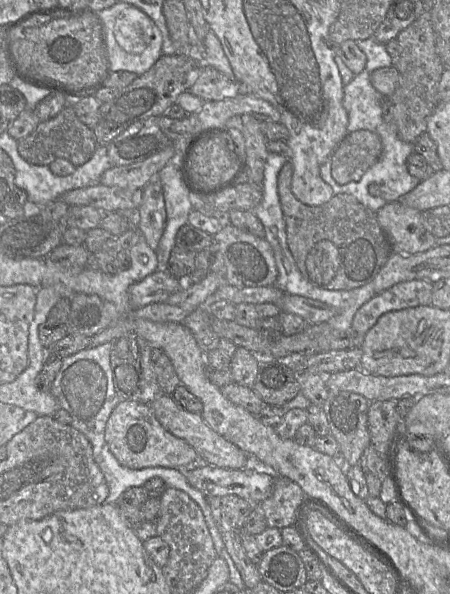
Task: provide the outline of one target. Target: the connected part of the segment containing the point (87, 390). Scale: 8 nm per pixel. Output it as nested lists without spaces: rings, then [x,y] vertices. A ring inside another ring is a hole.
[[[105,343],[97,347],[83,349],[65,358],[49,389],[59,403],[60,409],[66,410],[71,416],[71,425],[81,432],[92,446],[94,460],[103,473],[109,488],[109,494],[104,503],[114,504],[127,489],[142,487],[149,479],[158,477],[164,481],[167,488],[184,491],[199,505],[211,534],[217,556],[220,557],[225,544],[213,519],[207,497],[188,483],[183,473],[184,469],[164,467],[148,467],[139,470],[130,469],[120,465],[109,450],[104,438],[104,430],[113,409],[121,401],[113,384],[110,352],[111,343]]]

